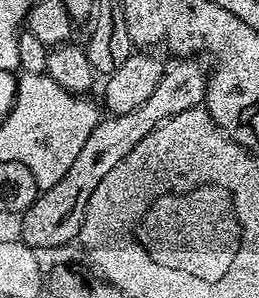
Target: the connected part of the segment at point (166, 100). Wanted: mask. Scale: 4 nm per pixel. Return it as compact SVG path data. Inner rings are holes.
M177 59L166 64L165 73L159 79L159 87L151 94L151 99L143 103L143 107L135 107L135 111L120 115L109 115L98 120L97 125L87 135L87 143L79 147L79 155L75 155L75 163L67 167L67 175L55 183L55 187L44 190L31 203L28 210L20 214L20 240L38 251L57 249L68 241L76 242L85 221L85 212L89 206L91 195L95 195L95 187L103 183L103 179L116 165L125 160L143 138L155 131L167 119L179 115L188 109L198 108L205 100L207 69L197 59Z

